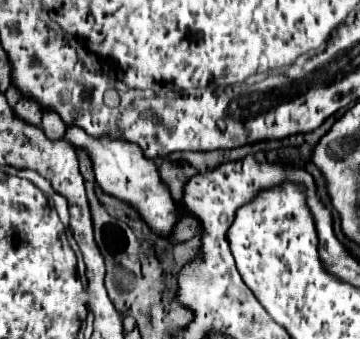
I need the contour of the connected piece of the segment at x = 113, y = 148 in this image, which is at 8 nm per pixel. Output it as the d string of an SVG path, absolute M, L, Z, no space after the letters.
M67 126L65 132L65 140L71 142L77 150L87 152L87 156L93 162L93 170L95 170L95 180L97 184L109 192L111 196L123 198L123 202L131 202L131 206L137 206L141 218L159 234L167 236L173 228L173 224L177 222L175 218L175 202L167 190L167 186L163 186L163 182L159 182L159 174L157 174L157 162L151 158L145 158L141 148L137 144L131 144L127 140L117 140L111 136L89 136L85 130L77 128L77 126Z

